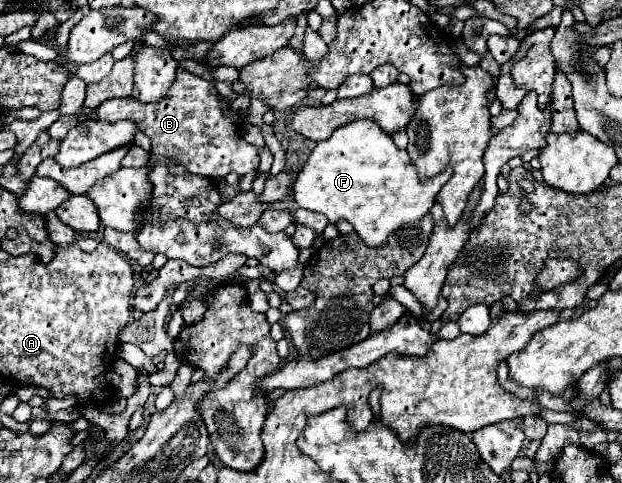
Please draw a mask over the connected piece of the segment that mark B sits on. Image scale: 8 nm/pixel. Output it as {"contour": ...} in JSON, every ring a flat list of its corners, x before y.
{"contour":[[182,69,176,71,174,85,162,101,140,103,134,97,108,99,100,107,96,107,96,119,104,123,116,123,118,119,136,121,140,131,150,137,150,155,156,157,158,163,162,163,164,159,172,159,184,165,186,171,202,177,226,177,228,173,244,177,256,171,260,163,256,147,246,143,240,137,240,129,222,115,214,83]]}

